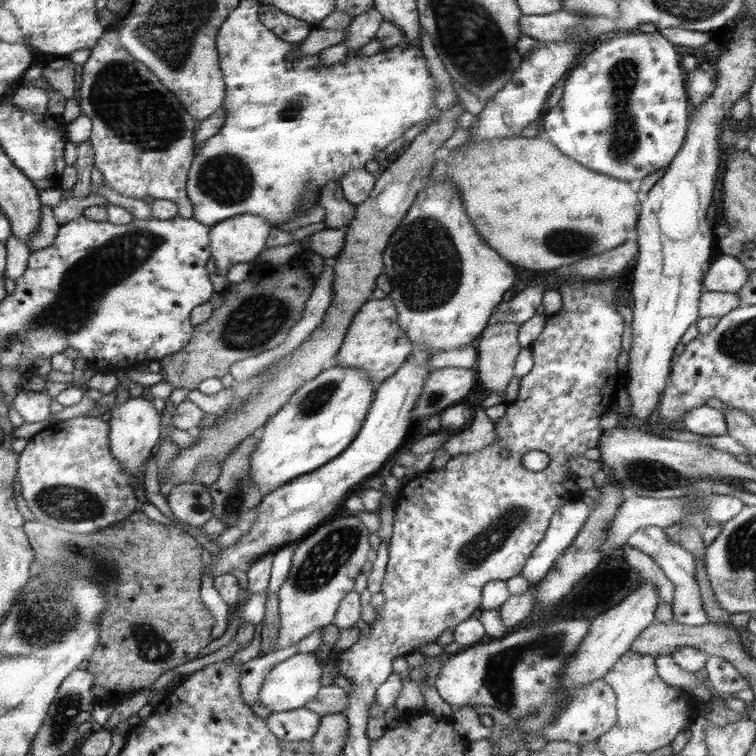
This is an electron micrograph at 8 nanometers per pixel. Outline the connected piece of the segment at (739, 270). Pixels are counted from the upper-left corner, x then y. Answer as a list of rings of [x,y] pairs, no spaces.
[[[717,255],[702,278],[707,291],[735,293],[747,282],[748,270],[735,257]]]

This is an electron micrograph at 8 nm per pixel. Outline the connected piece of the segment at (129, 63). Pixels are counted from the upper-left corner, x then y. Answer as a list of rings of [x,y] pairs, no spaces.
[[[117,28],[105,29],[95,43],[90,59],[83,65],[80,96],[77,99],[81,114],[93,120],[90,140],[95,149],[95,168],[101,172],[102,184],[111,191],[135,200],[145,196],[154,200],[170,200],[177,205],[179,218],[191,218],[192,206],[186,196],[186,176],[196,153],[193,149],[196,122],[174,93],[122,47],[118,35]]]

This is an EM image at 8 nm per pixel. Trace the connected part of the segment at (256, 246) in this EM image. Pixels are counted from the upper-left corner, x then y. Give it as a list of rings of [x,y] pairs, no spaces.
[[[249,214],[235,215],[230,219],[210,227],[210,260],[213,260],[216,272],[225,272],[233,264],[253,263],[253,258],[265,248],[269,234],[269,223],[262,216]]]

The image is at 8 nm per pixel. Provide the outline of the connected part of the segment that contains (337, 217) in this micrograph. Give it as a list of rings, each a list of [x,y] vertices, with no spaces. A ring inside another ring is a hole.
[[[331,181],[320,190],[317,200],[324,208],[325,216],[323,222],[329,229],[344,229],[345,225],[354,218],[356,205],[351,204],[342,194],[342,188],[338,182]]]

